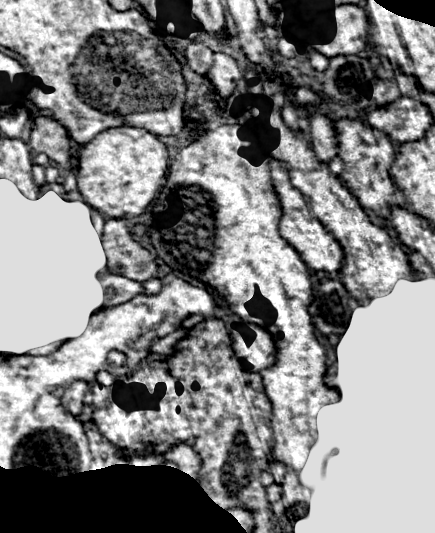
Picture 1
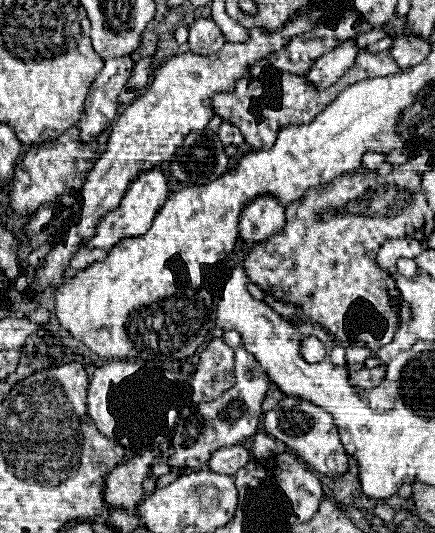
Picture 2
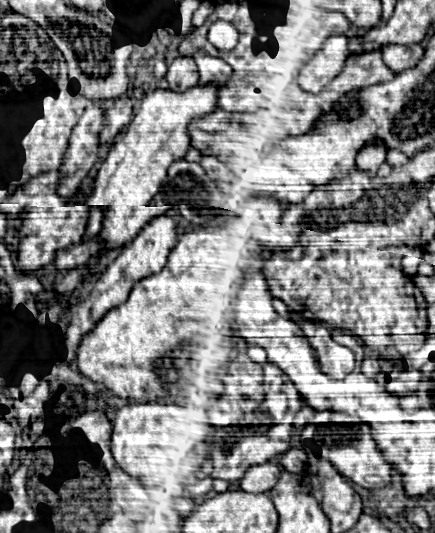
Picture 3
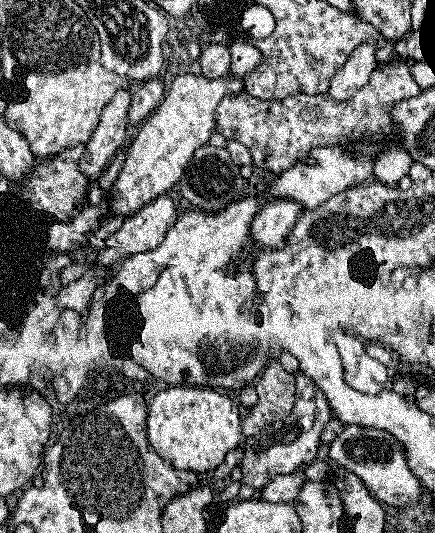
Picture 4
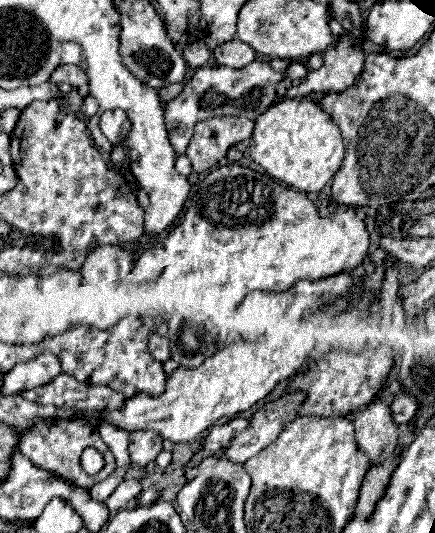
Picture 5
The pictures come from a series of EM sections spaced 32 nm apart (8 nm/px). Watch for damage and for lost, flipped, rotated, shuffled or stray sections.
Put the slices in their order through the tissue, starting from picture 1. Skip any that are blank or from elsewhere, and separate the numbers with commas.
1, 2, 5, 3, 4

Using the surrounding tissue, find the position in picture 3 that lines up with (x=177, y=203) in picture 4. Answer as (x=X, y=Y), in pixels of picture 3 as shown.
(x=178, y=224)

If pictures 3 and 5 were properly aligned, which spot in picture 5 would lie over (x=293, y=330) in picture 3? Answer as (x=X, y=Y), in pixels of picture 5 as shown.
(x=140, y=171)

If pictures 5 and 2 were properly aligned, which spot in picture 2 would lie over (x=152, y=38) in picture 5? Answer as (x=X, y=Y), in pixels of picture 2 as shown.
(x=309, y=444)

